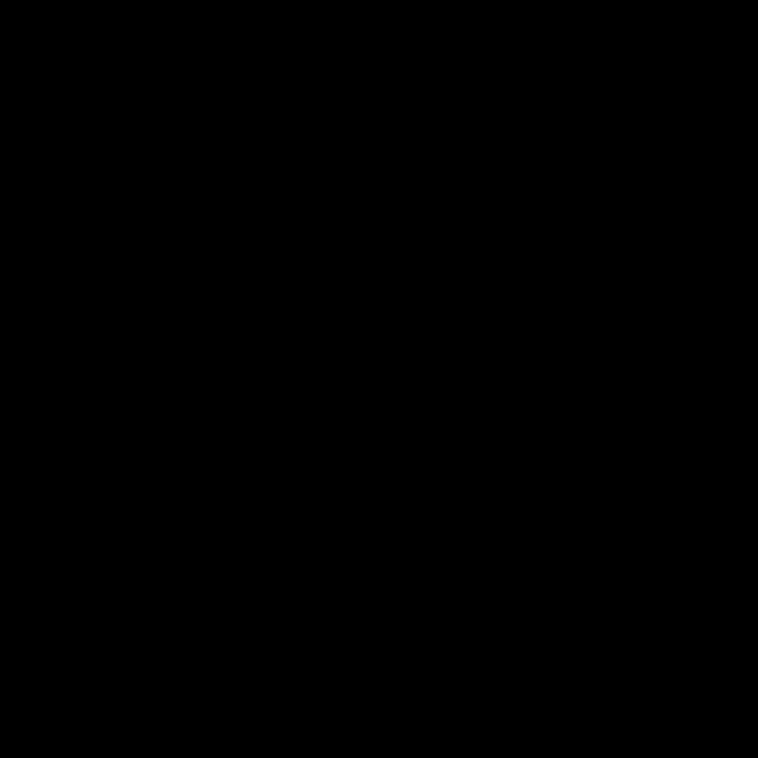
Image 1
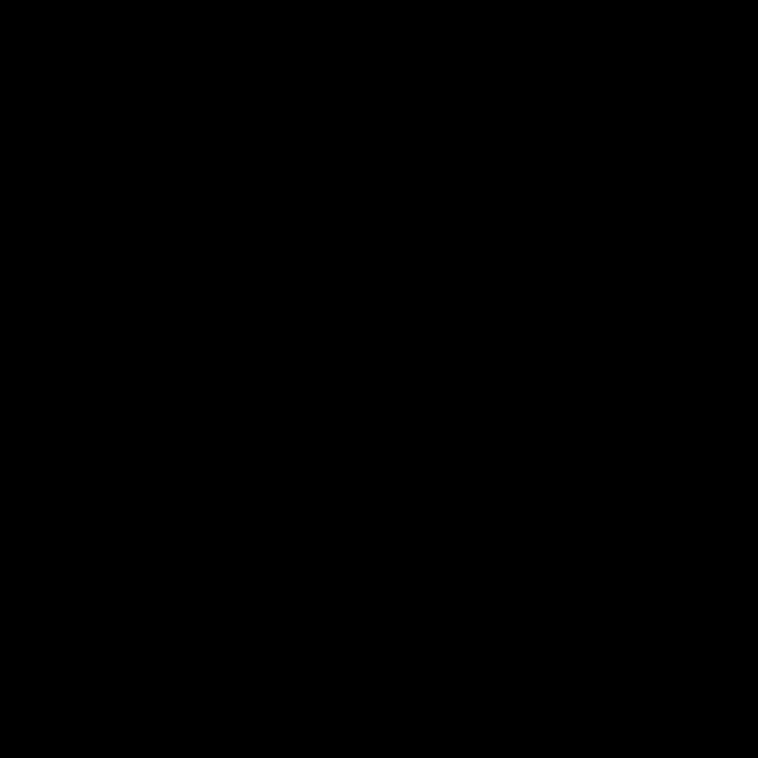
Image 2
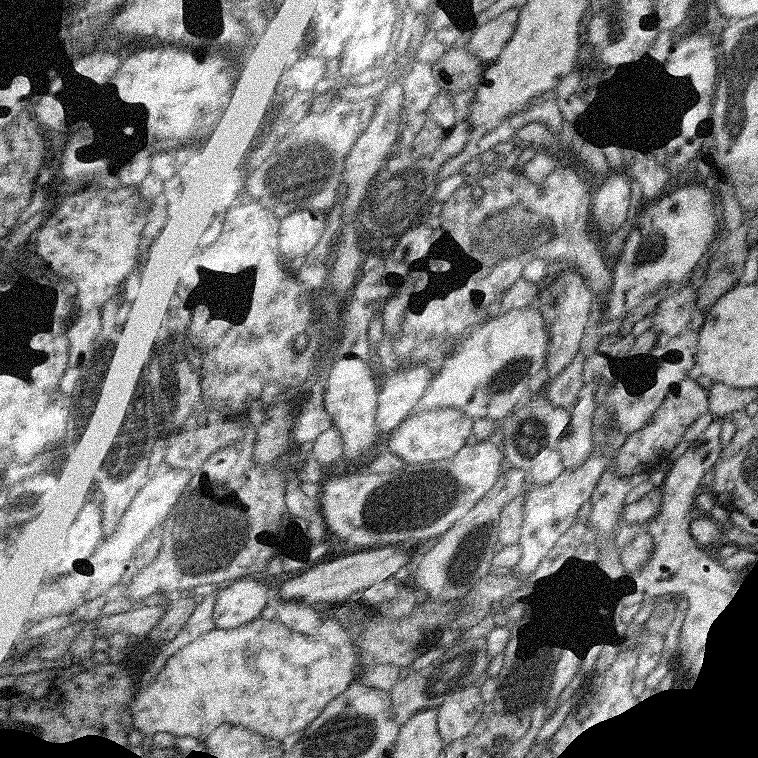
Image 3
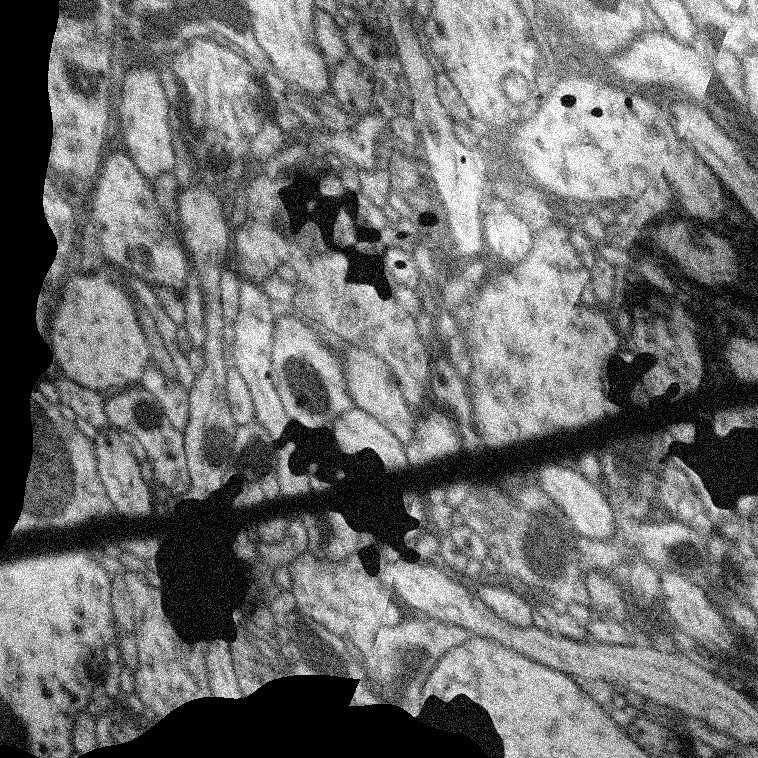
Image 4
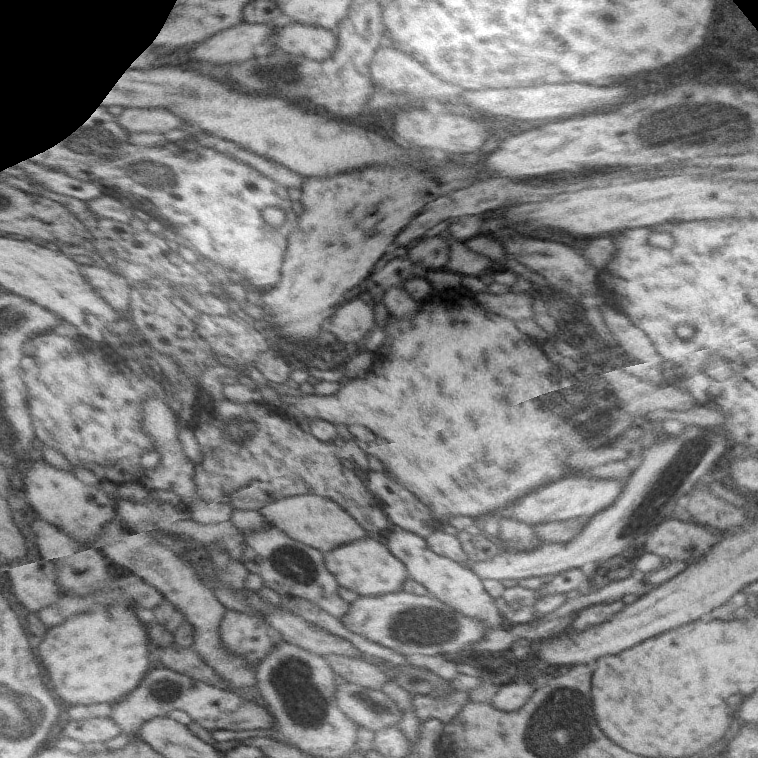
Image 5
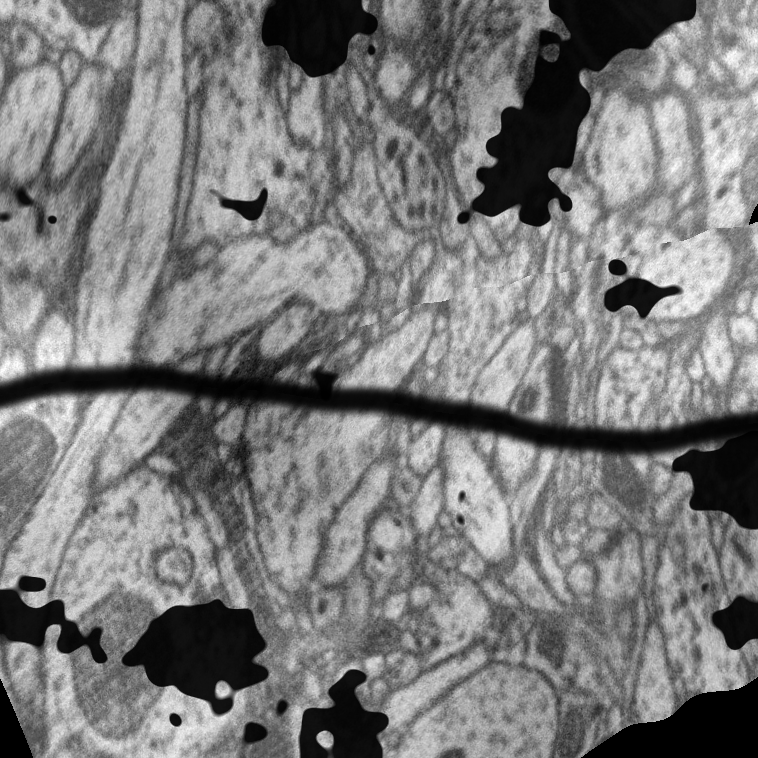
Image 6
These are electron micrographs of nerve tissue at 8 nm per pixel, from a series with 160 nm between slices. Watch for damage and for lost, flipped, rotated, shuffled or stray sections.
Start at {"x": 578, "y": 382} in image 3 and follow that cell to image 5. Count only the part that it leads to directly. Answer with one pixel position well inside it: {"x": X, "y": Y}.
{"x": 241, "y": 634}

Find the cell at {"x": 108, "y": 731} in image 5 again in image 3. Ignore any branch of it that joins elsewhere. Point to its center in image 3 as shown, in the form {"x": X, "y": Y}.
{"x": 723, "y": 400}

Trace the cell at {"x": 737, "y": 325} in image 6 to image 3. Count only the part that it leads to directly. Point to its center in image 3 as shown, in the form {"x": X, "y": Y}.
{"x": 644, "y": 450}

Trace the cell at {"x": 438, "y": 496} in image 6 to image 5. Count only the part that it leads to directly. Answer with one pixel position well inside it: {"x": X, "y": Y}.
{"x": 663, "y": 473}

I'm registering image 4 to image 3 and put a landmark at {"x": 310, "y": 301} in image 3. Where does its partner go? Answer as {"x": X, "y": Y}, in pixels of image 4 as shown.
{"x": 491, "y": 320}

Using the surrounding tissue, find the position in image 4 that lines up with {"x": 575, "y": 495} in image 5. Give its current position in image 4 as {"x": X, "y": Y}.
{"x": 561, "y": 488}

